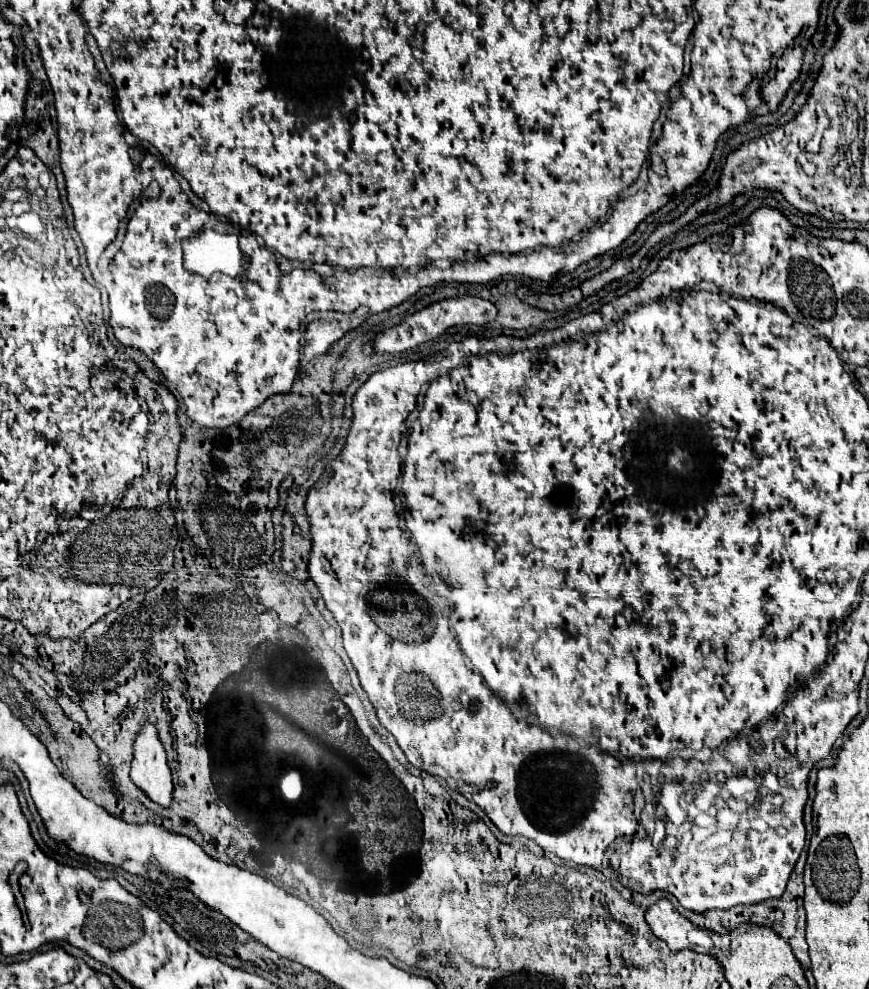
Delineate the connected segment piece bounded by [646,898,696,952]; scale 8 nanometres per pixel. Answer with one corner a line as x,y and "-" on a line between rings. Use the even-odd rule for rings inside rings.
666,898
658,900
648,912
646,922
652,930
652,934
668,944
672,952
680,950
696,950
696,946
690,944
688,932
692,930
692,922
686,920

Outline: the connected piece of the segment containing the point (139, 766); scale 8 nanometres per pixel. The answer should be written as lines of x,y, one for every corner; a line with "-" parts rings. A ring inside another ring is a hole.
144,722
134,742
130,778
152,802
164,808
172,806
172,774
166,762
164,746
150,722

